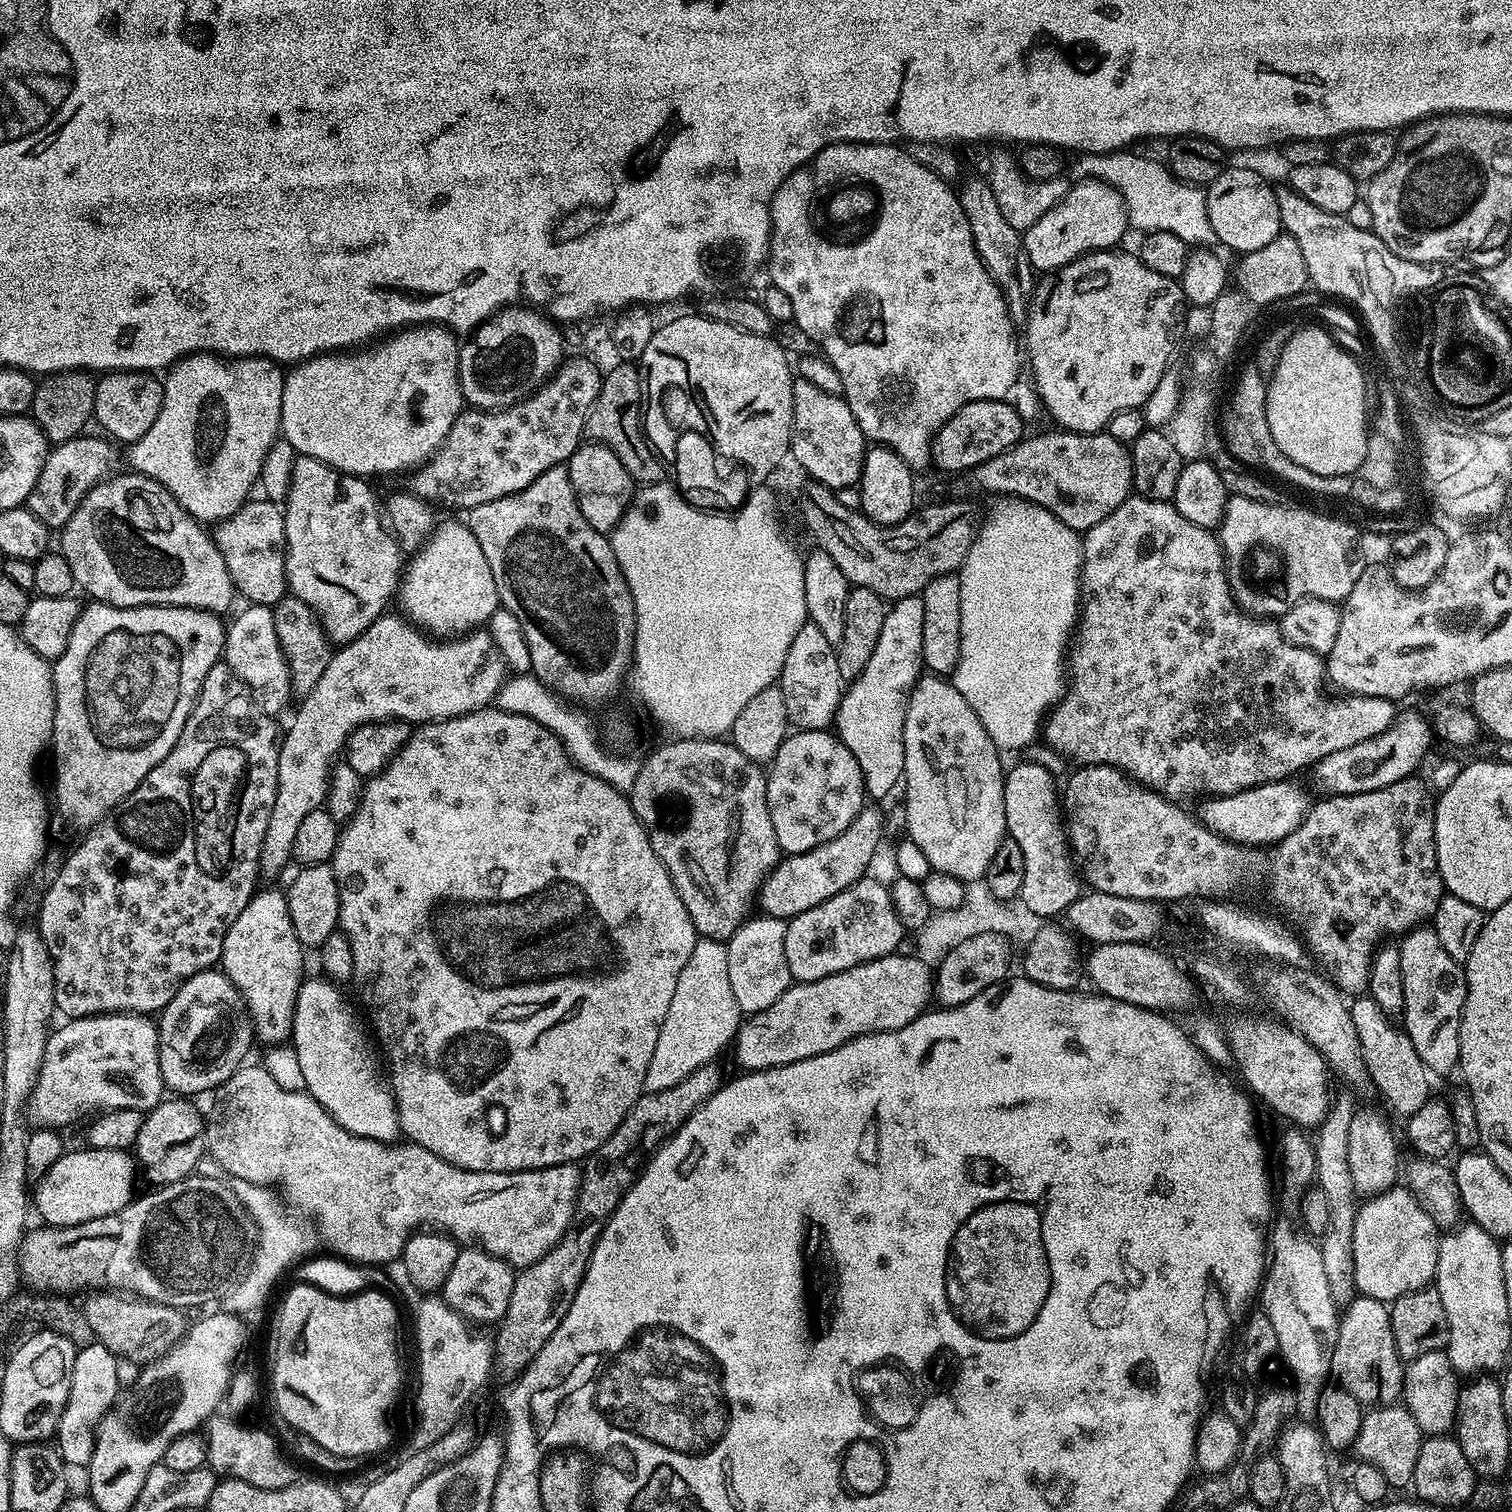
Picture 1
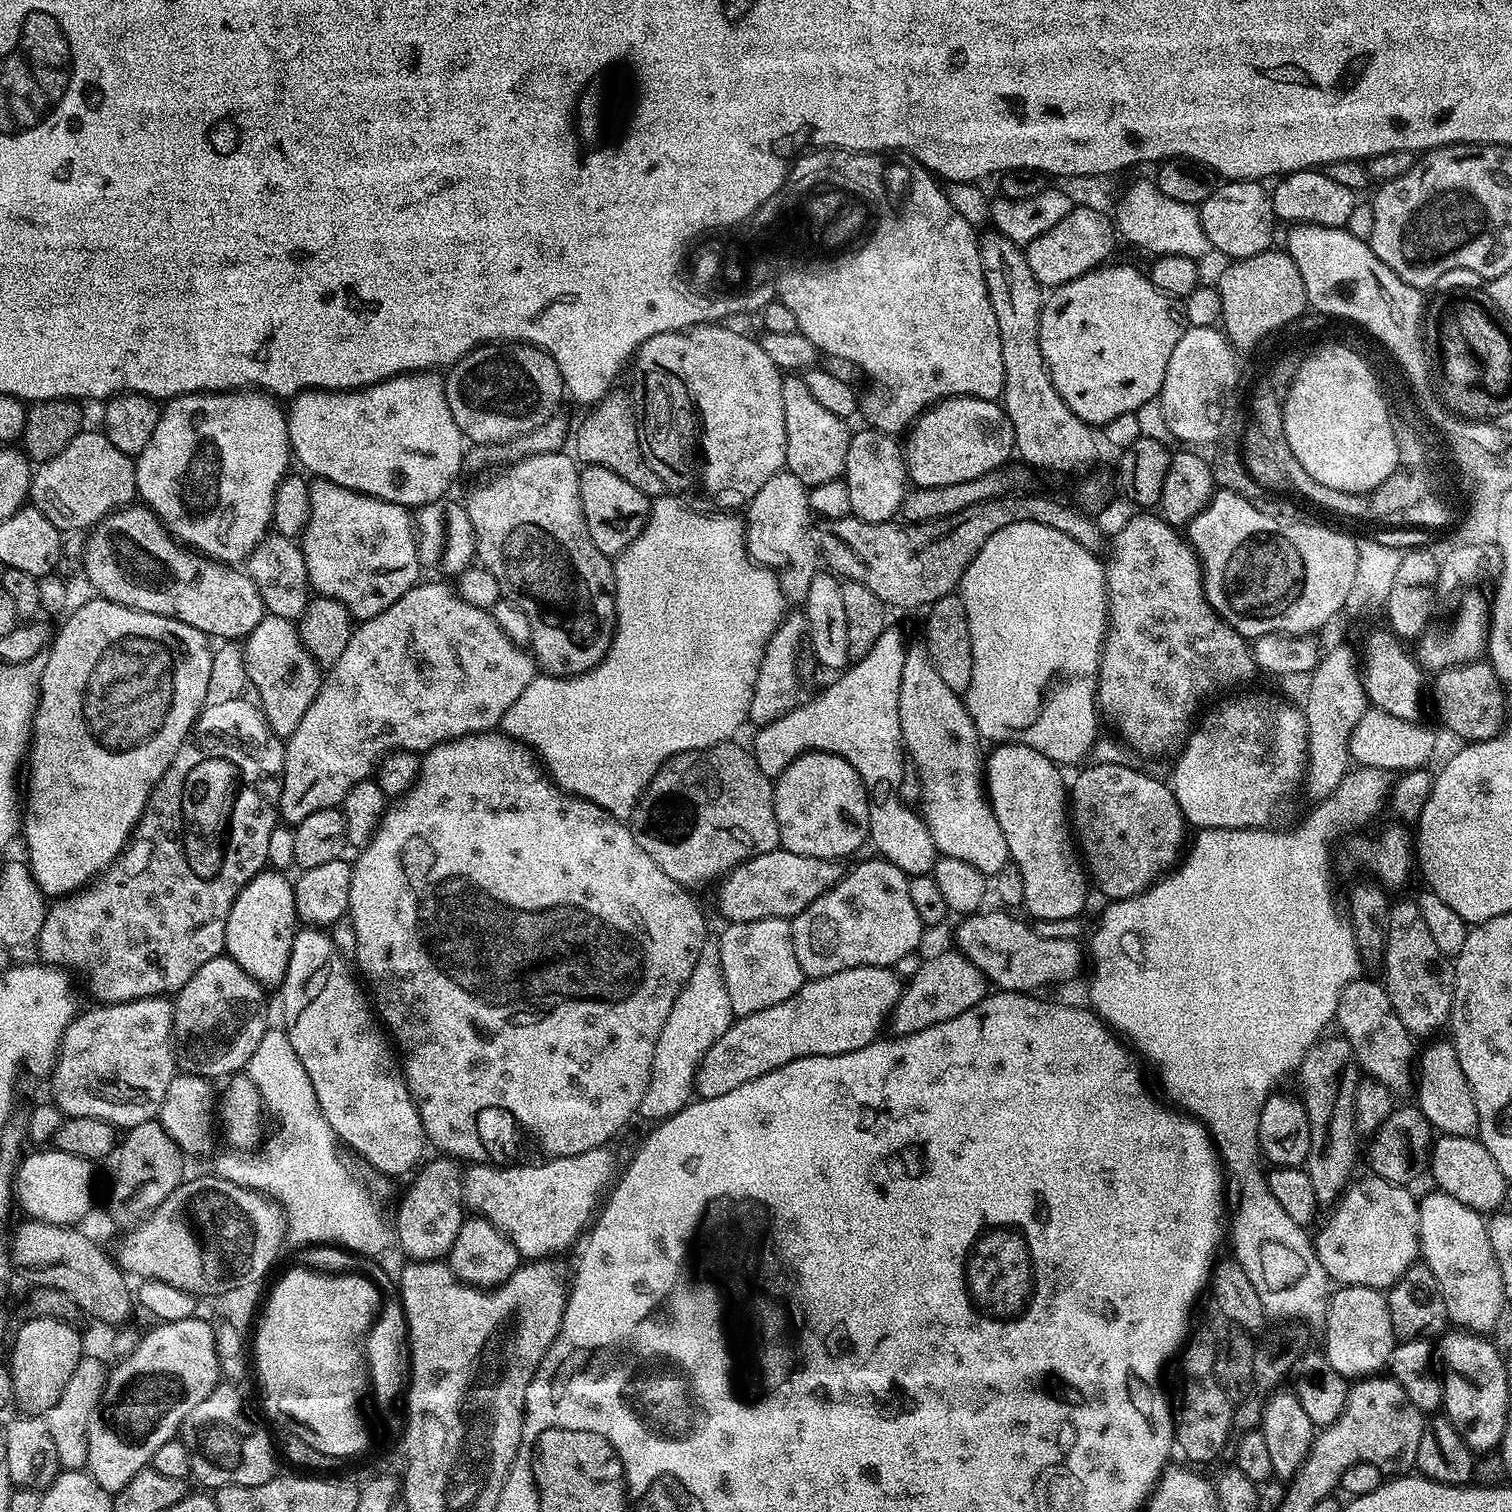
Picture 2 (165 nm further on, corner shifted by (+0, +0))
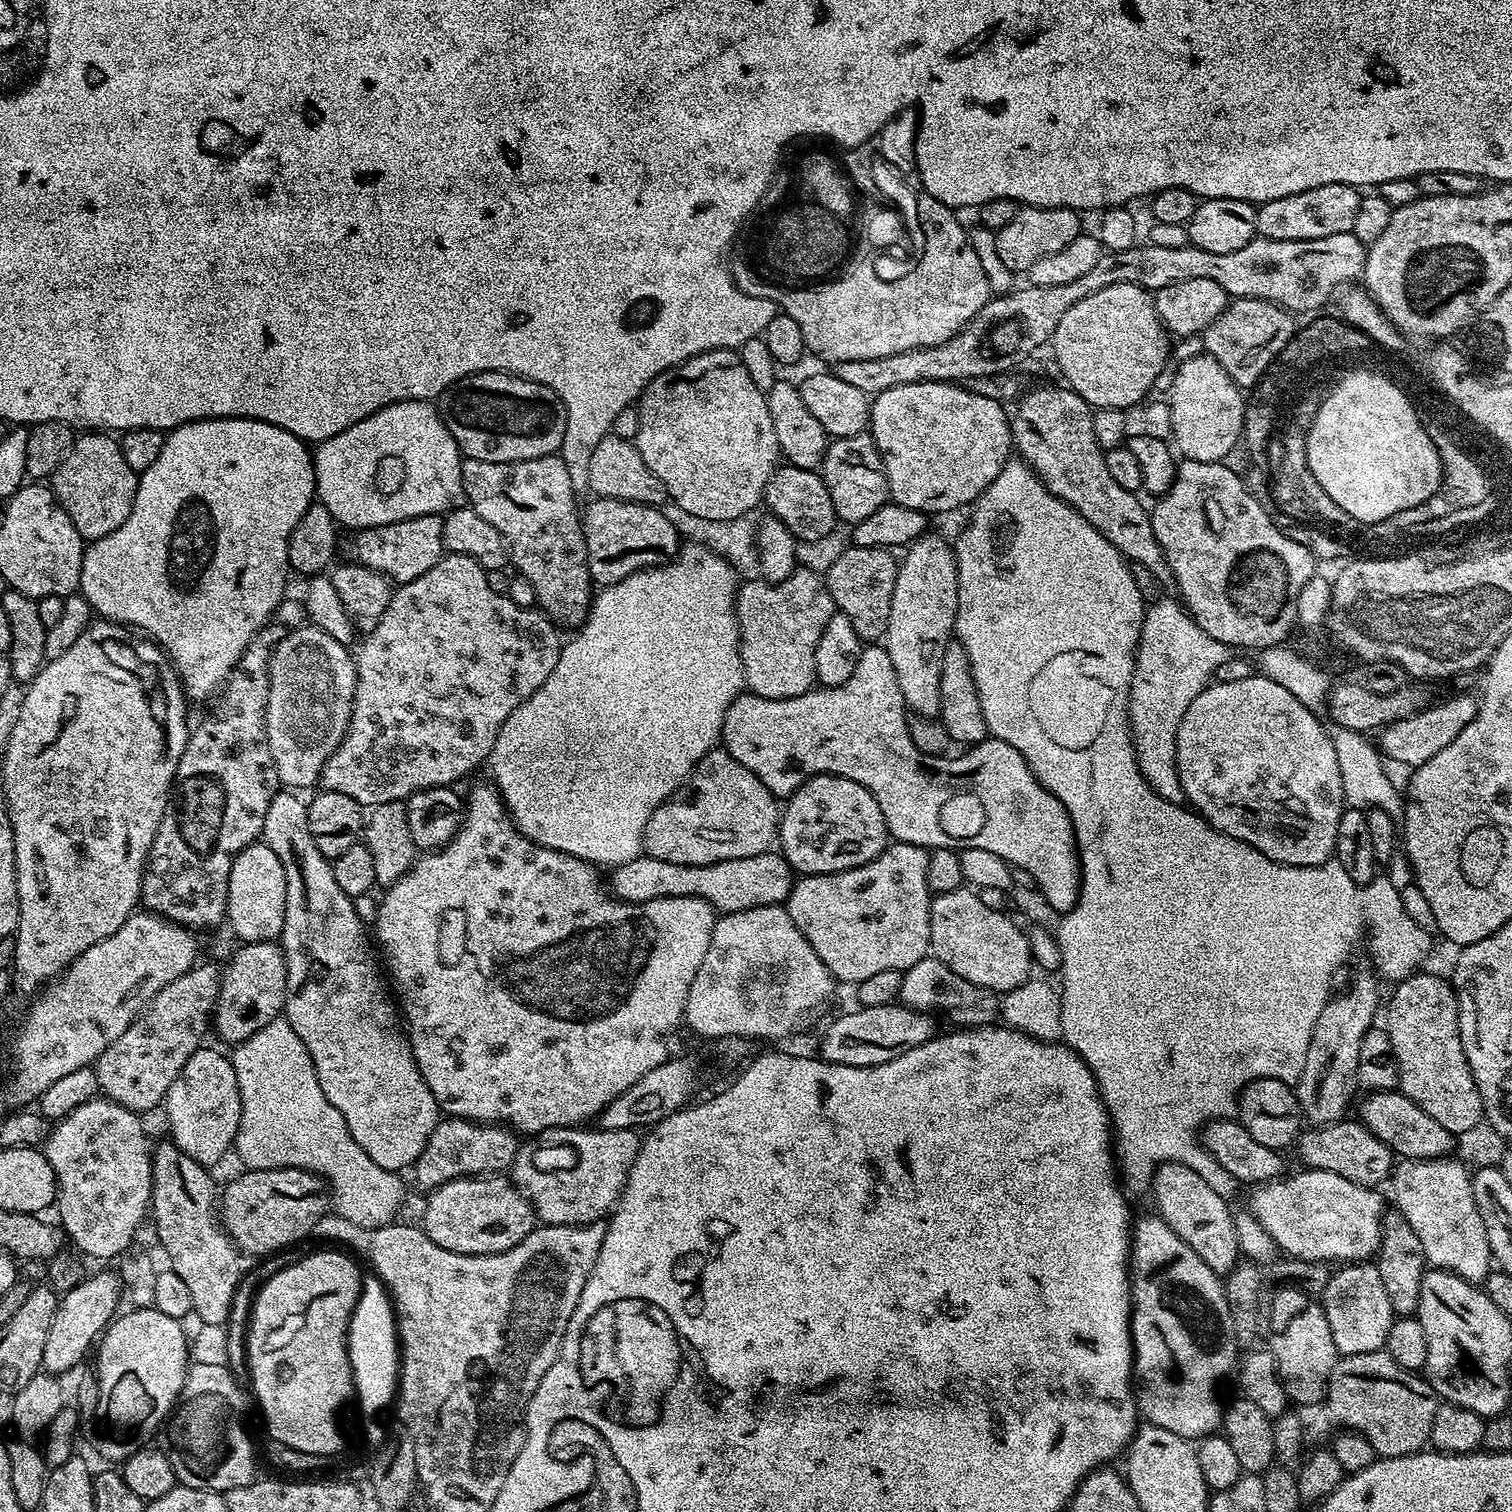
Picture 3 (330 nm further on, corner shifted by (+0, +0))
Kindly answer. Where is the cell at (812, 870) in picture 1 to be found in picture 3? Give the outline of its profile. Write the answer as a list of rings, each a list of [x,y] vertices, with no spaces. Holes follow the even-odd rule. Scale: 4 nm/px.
[[[769,850],[750,858],[734,858],[706,866],[682,866],[678,862],[662,862],[647,854],[611,869],[610,892],[626,904],[645,904],[658,898],[702,898],[717,913],[741,912],[758,906],[783,905],[792,893],[794,873],[779,851]]]

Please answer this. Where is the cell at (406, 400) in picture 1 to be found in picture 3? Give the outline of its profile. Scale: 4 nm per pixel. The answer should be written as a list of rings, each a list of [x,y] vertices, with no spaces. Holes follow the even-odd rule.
[[[394,402],[342,434],[315,445],[312,458],[318,503],[330,510],[341,529],[390,526],[419,516],[447,514],[466,504],[462,453],[442,422],[435,403]]]

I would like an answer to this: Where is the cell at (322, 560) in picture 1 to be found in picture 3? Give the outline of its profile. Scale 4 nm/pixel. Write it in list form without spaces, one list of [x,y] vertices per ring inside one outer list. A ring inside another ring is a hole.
[[[439,515],[419,516],[390,526],[361,528],[352,540],[351,559],[375,572],[381,572],[397,585],[408,584],[414,578],[426,574],[440,557],[445,555],[444,522]]]

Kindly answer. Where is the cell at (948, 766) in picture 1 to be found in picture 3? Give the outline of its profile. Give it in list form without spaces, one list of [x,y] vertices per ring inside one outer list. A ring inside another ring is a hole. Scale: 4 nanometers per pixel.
[[[925,534],[915,540],[903,553],[896,569],[896,585],[894,586],[894,598],[890,602],[890,622],[882,641],[884,647],[890,654],[890,662],[894,662],[894,674],[898,674],[898,690],[902,690],[905,709],[909,713],[916,713],[920,716],[939,717],[940,714],[940,679],[942,678],[942,654],[948,644],[953,643],[954,629],[956,626],[956,615],[958,614],[958,570],[956,569],[956,554],[951,543],[948,544],[940,536]]]

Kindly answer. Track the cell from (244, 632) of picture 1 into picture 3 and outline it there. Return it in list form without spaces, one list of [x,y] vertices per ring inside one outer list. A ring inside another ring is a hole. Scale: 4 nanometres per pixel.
[[[296,626],[272,651],[268,673],[270,694],[266,702],[266,738],[281,785],[288,790],[315,789],[334,750],[348,733],[352,703],[356,693],[356,662],[342,642],[311,626]]]

